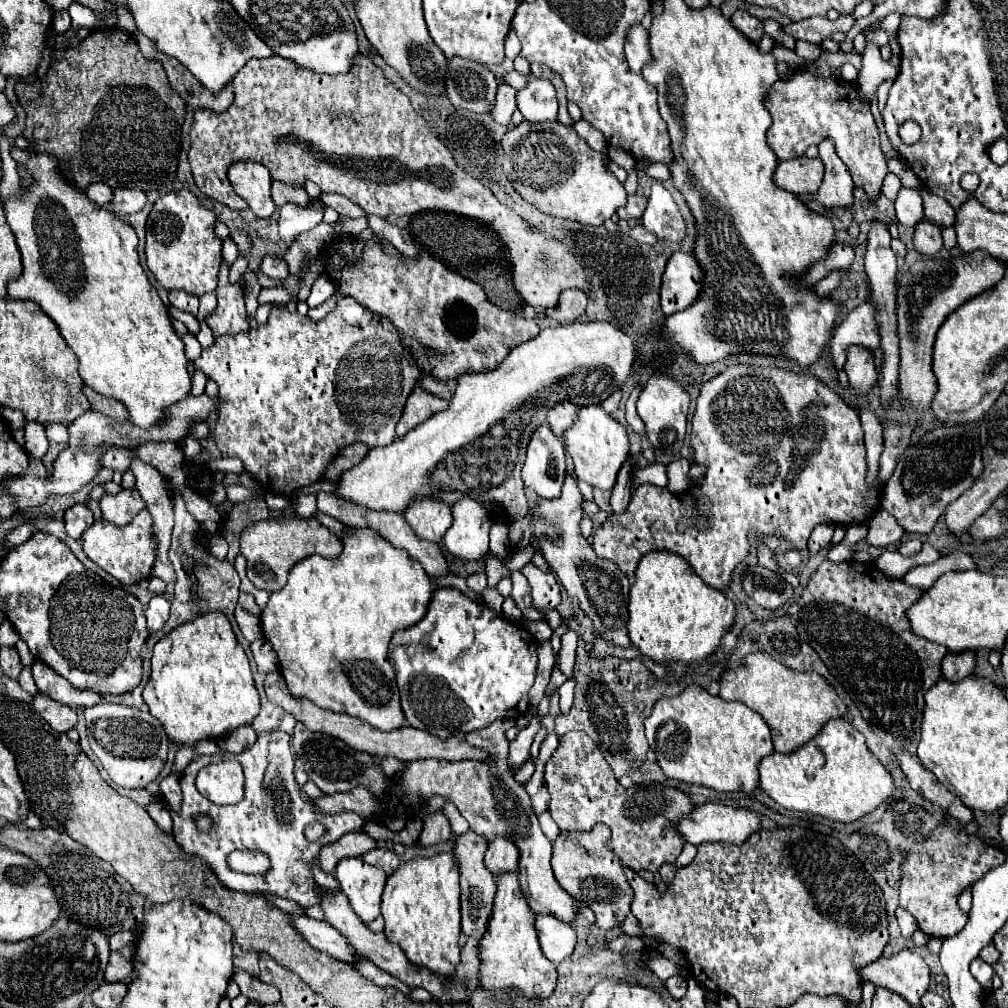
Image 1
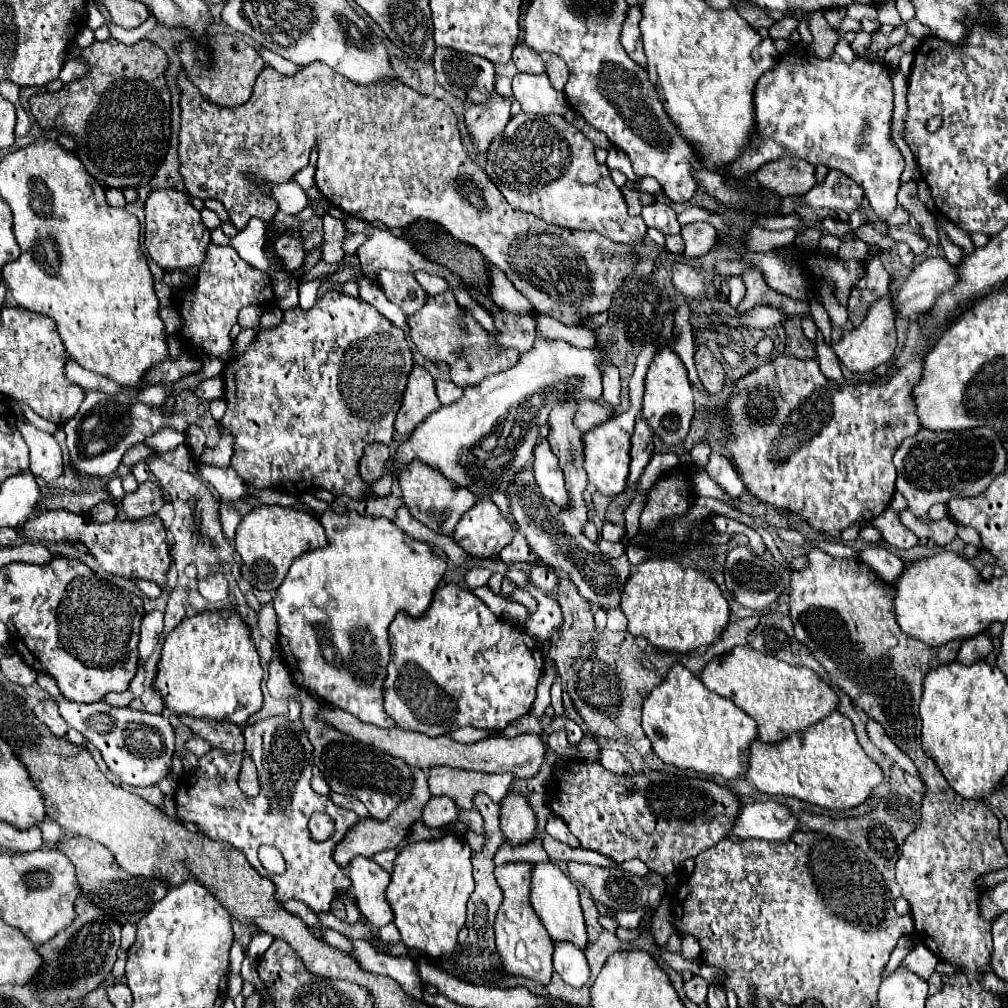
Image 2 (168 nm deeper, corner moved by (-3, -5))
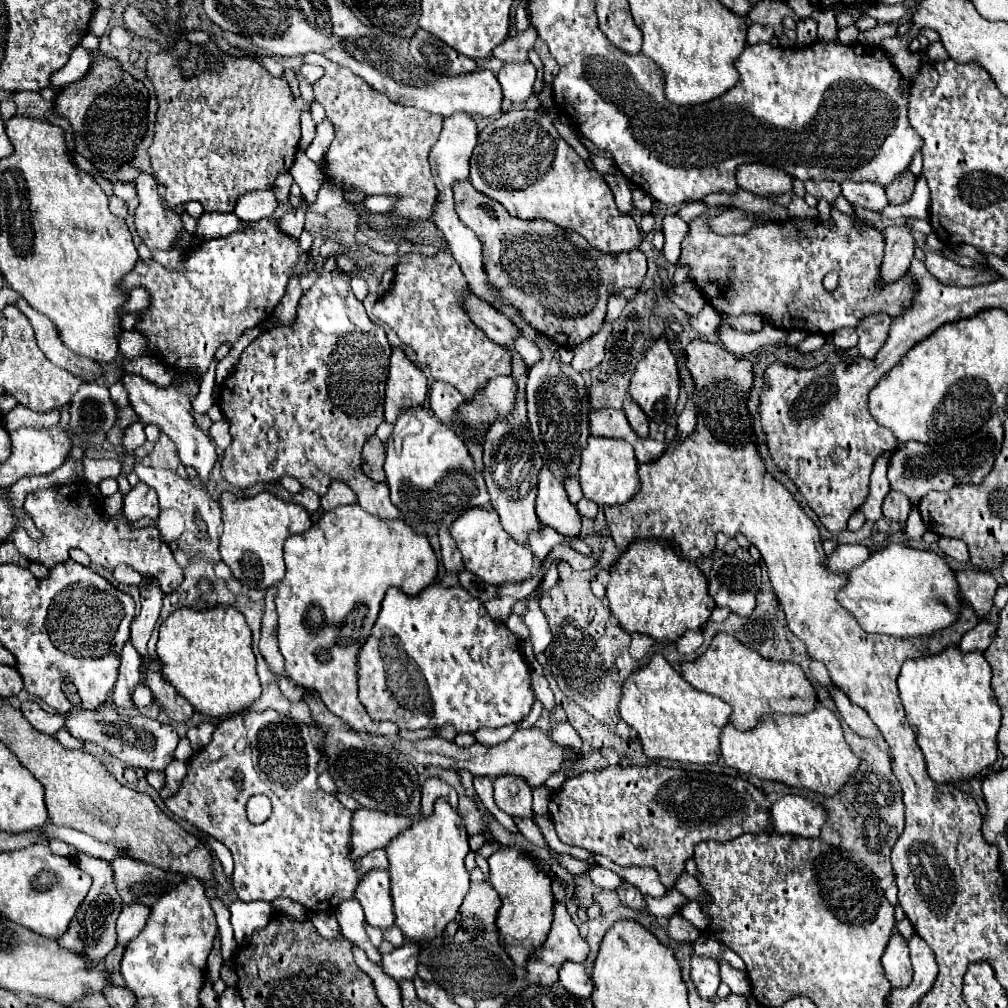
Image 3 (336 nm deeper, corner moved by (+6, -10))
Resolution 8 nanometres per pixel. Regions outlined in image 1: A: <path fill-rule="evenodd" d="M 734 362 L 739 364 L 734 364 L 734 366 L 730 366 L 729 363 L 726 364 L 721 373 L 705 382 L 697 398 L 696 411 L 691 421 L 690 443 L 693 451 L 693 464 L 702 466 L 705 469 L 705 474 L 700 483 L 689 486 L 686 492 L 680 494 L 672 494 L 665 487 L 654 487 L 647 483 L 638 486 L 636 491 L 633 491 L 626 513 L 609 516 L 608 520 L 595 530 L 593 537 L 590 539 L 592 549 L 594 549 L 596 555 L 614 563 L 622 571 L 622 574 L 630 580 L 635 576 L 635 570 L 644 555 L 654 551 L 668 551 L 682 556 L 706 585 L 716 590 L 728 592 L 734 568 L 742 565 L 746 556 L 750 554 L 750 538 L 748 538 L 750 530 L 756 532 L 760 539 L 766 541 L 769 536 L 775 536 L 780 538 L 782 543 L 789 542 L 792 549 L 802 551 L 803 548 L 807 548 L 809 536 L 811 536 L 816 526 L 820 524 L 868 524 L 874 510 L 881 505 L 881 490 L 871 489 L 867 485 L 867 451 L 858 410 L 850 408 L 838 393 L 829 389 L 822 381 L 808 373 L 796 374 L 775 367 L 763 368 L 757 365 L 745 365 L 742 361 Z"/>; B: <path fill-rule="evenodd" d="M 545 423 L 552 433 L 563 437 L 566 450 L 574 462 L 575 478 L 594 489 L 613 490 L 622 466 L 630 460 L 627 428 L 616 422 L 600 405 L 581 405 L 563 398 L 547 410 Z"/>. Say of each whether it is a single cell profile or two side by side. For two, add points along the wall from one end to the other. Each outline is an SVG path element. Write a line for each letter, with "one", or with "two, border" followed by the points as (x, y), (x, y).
A: one
B: two, border (581, 406), (573, 422), (562, 433), (563, 436)

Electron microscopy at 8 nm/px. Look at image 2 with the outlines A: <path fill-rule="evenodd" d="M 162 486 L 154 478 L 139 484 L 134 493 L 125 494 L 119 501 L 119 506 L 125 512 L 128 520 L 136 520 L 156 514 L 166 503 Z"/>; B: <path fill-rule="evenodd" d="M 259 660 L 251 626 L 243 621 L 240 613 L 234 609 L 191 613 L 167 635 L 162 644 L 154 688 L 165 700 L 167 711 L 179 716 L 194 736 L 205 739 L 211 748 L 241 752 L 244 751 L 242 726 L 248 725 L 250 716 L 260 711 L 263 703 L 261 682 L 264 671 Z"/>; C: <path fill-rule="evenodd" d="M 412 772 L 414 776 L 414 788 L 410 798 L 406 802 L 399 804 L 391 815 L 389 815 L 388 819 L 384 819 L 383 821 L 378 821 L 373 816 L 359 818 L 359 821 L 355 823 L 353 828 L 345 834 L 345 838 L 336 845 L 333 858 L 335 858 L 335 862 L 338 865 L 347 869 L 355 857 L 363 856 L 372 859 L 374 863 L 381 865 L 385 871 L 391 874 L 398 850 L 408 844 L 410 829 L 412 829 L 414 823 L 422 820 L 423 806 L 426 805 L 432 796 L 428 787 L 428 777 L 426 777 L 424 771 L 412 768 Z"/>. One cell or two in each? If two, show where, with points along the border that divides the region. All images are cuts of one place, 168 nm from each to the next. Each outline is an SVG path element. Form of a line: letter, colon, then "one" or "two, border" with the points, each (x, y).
A: one
B: two, border (179, 716), (186, 713), (192, 717), (208, 717), (241, 726)
C: two, border (398, 849), (387, 848), (369, 857)

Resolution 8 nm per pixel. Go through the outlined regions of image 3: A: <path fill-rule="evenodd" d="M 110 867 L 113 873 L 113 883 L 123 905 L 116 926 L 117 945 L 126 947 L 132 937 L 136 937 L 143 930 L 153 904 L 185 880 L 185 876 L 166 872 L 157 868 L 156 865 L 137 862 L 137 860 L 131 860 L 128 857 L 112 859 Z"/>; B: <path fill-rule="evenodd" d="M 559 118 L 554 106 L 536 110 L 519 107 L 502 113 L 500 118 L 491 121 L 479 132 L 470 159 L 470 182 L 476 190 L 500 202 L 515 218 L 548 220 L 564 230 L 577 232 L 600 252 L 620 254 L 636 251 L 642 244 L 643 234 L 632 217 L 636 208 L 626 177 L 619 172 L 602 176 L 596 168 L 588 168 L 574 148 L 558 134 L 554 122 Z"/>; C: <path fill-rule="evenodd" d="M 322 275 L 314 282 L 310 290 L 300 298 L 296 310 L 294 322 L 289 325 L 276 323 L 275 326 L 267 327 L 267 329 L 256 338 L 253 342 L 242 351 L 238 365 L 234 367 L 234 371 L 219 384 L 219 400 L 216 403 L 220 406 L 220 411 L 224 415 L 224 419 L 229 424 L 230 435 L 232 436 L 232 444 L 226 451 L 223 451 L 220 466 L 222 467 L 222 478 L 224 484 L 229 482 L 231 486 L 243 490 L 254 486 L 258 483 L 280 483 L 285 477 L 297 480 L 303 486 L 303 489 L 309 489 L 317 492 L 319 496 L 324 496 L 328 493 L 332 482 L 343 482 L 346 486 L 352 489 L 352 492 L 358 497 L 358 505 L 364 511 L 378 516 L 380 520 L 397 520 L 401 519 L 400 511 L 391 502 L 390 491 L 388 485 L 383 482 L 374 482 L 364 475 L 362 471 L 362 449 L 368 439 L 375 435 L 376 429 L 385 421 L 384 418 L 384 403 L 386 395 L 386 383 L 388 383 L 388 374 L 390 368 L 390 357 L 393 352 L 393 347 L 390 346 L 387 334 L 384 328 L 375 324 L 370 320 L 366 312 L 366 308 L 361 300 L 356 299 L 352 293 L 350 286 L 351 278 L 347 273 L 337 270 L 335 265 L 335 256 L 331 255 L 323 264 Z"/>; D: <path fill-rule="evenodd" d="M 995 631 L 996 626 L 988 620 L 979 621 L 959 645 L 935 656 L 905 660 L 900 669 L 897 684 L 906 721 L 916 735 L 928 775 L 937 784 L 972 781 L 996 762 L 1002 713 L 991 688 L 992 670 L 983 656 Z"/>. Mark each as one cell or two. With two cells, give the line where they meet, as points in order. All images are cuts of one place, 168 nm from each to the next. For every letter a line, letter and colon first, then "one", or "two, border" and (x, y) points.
A: two, border (123, 906), (139, 902), (150, 907)
B: two, border (603, 176), (614, 198), (616, 207), (623, 213), (631, 214)
C: one
D: two, border (959, 645), (958, 647), (964, 653), (970, 651), (980, 651), (982, 653)

